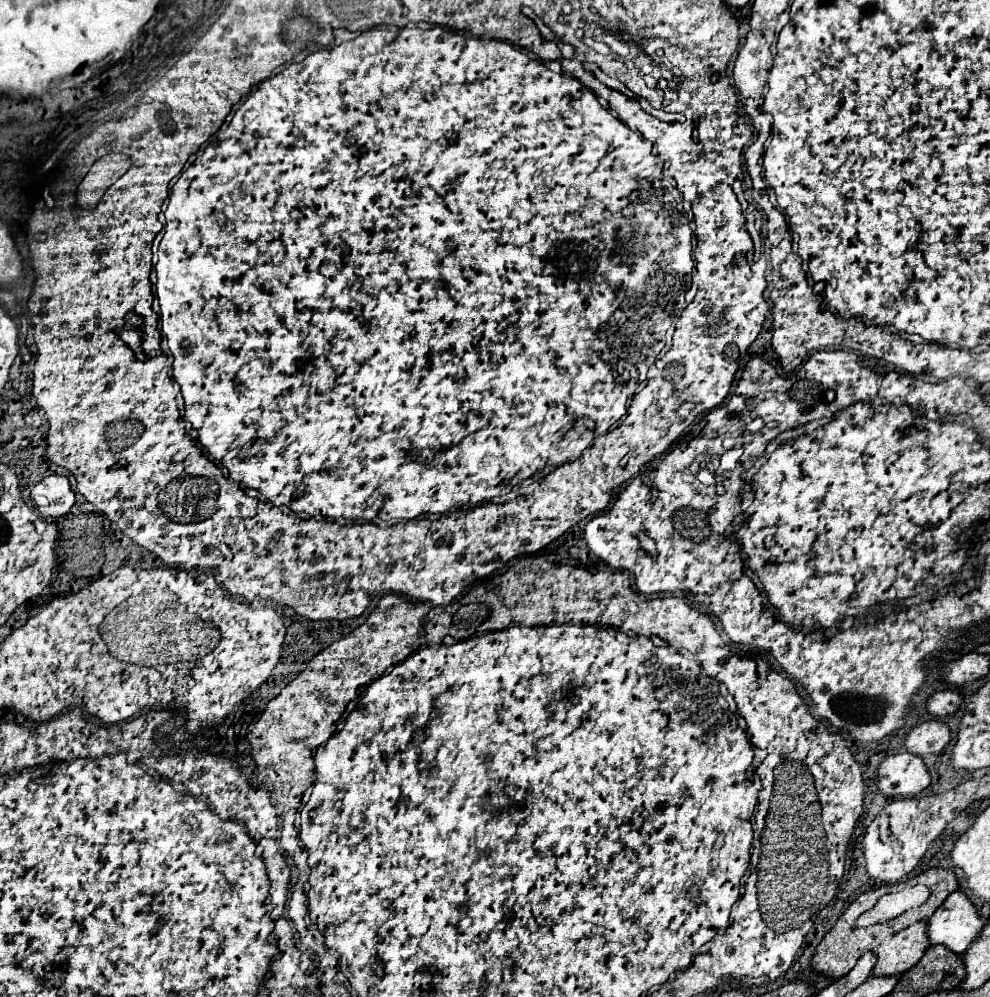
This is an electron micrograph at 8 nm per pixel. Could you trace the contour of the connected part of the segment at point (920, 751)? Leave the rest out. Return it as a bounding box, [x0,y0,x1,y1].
[904,719,950,755]

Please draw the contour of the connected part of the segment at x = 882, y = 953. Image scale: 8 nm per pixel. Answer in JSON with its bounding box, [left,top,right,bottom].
[872,921,930,977]

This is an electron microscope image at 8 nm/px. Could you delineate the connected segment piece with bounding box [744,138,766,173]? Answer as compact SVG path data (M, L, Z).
M760 138L757 139L744 153L746 166L747 166L747 173L748 173L748 165L750 165L750 161L762 161L762 155L764 153L765 147L765 140L761 140Z

